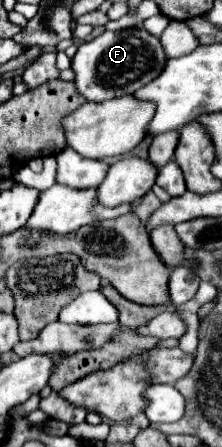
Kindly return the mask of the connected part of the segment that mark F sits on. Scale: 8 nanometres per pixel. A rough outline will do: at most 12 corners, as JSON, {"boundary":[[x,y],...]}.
{"boundary":[[142,26],[80,44],[76,90],[88,102],[134,94],[164,70]]}

